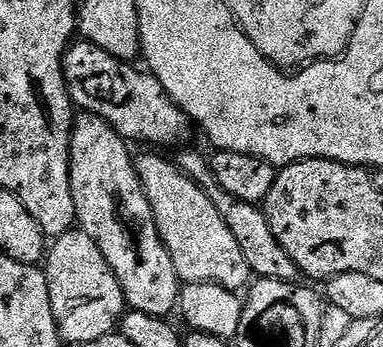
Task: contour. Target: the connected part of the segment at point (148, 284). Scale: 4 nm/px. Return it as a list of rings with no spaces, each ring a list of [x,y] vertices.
[[[82,112],[74,120],[69,152],[69,170],[71,171],[71,193],[75,195],[75,215],[77,225],[87,235],[95,239],[99,251],[107,259],[111,271],[119,279],[119,287],[125,296],[126,306],[134,313],[152,317],[170,316],[169,312],[178,308],[181,299],[181,277],[171,263],[171,255],[157,230],[157,220],[151,211],[151,203],[143,191],[143,183],[137,174],[134,154],[129,154],[130,146],[103,119],[93,113]]]

